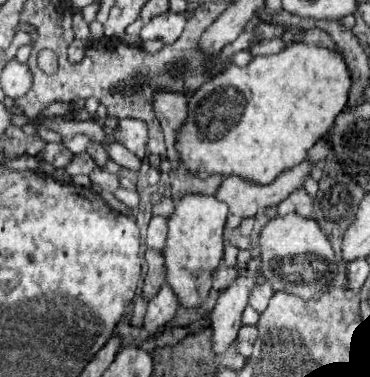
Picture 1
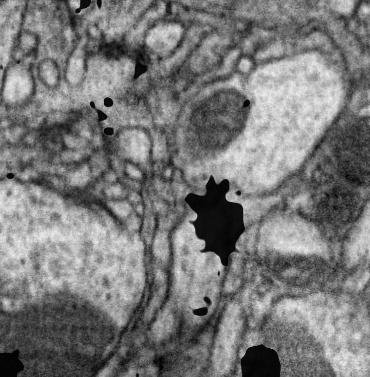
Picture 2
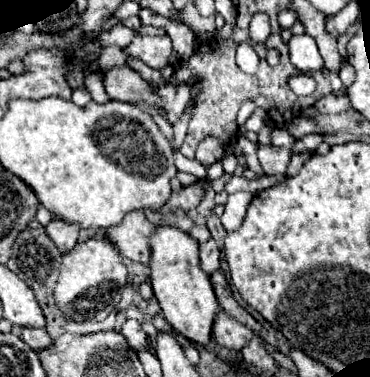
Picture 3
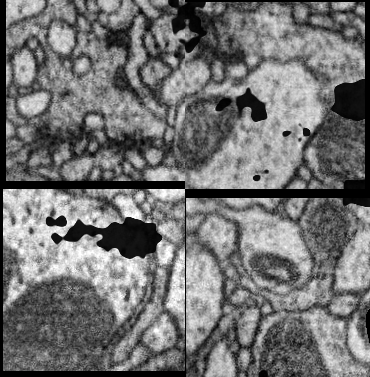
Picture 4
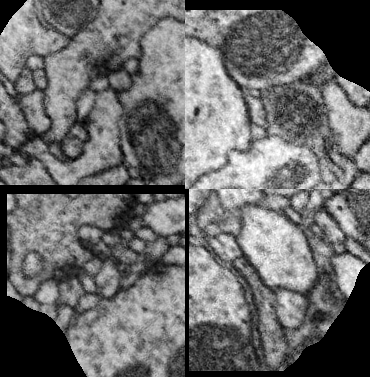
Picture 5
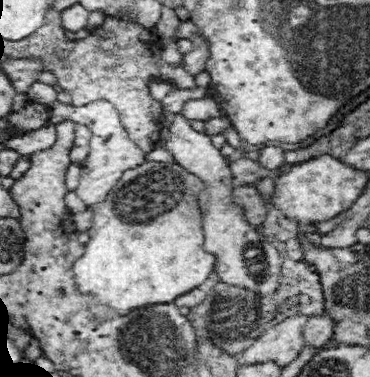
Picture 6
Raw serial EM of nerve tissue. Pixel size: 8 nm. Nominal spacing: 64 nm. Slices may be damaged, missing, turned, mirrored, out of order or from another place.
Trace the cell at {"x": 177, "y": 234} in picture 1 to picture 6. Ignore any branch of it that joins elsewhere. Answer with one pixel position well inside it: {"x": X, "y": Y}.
{"x": 318, "y": 191}

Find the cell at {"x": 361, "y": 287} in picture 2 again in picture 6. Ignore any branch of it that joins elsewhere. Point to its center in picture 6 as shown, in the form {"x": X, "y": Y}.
{"x": 319, "y": 329}

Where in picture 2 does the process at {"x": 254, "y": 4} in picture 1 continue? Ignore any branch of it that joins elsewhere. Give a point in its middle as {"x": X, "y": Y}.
{"x": 209, "y": 54}

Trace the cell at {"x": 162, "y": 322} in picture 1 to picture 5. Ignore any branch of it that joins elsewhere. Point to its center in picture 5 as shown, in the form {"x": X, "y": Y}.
{"x": 292, "y": 309}

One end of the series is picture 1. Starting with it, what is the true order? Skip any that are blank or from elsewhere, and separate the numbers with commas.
1, 2, 3, 4, 5, 6

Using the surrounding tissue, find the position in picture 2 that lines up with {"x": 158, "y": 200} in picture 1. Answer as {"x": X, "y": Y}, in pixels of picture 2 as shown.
{"x": 162, "y": 207}

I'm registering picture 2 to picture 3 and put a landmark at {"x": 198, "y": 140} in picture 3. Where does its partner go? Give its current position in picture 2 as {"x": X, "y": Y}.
{"x": 143, "y": 138}

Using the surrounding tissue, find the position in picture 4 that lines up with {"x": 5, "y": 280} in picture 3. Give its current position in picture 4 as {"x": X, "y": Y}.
{"x": 366, "y": 233}

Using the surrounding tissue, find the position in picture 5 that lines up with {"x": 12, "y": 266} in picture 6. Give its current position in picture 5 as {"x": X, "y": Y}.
{"x": 96, "y": 2}

